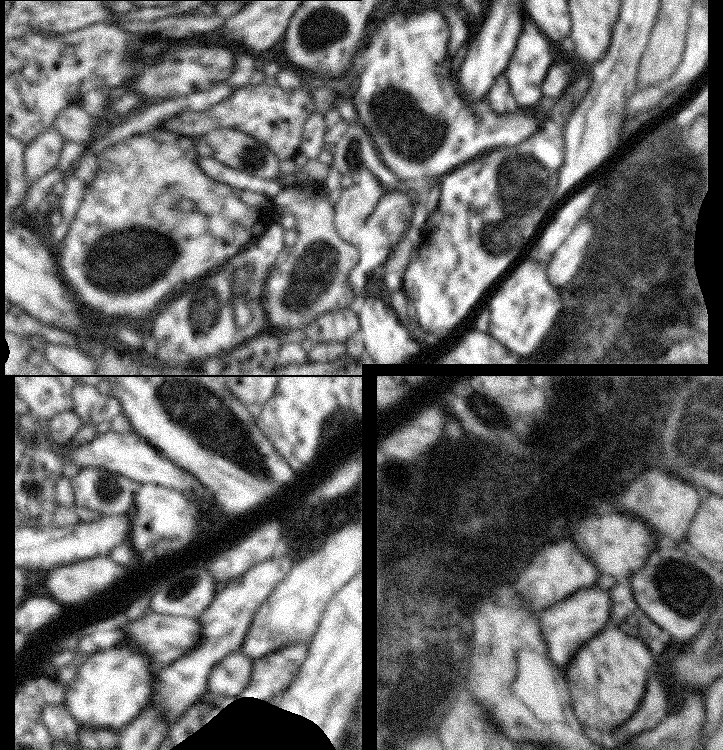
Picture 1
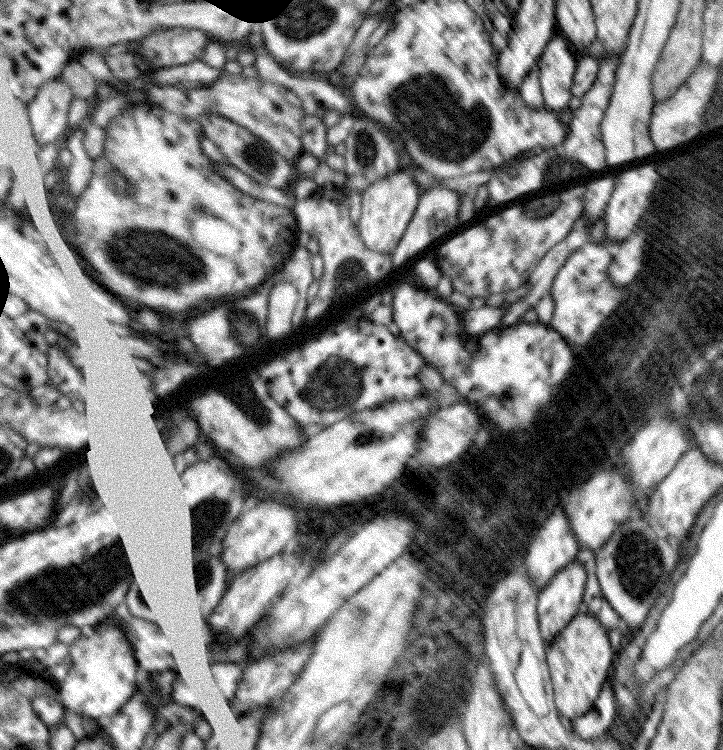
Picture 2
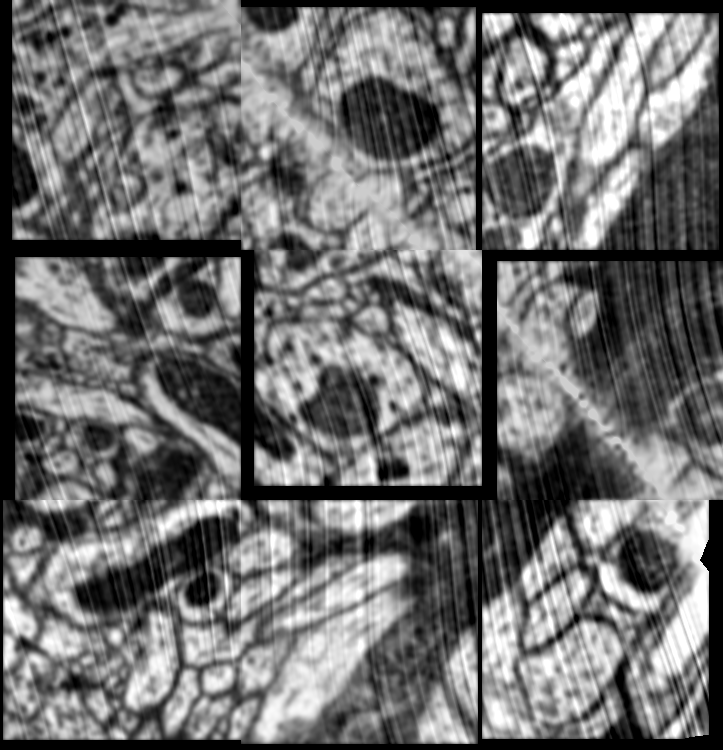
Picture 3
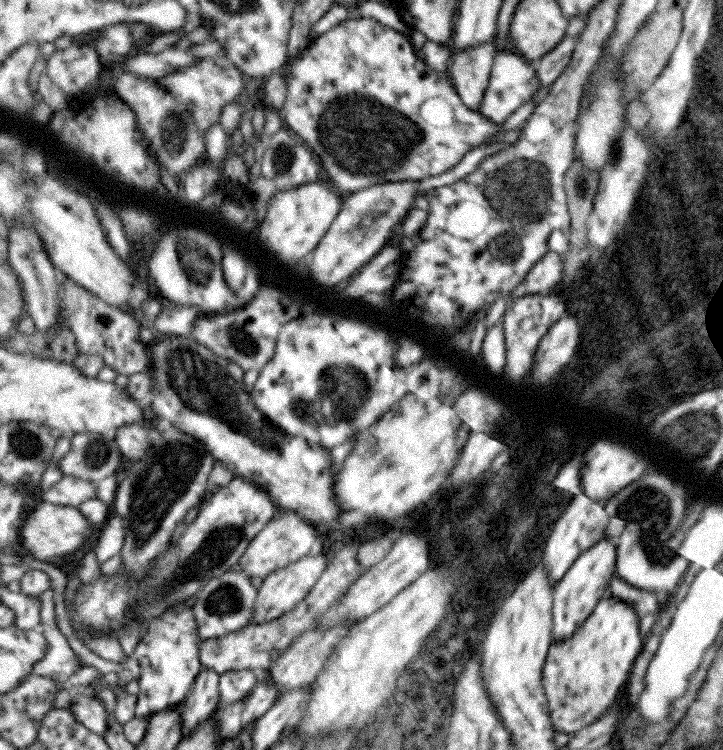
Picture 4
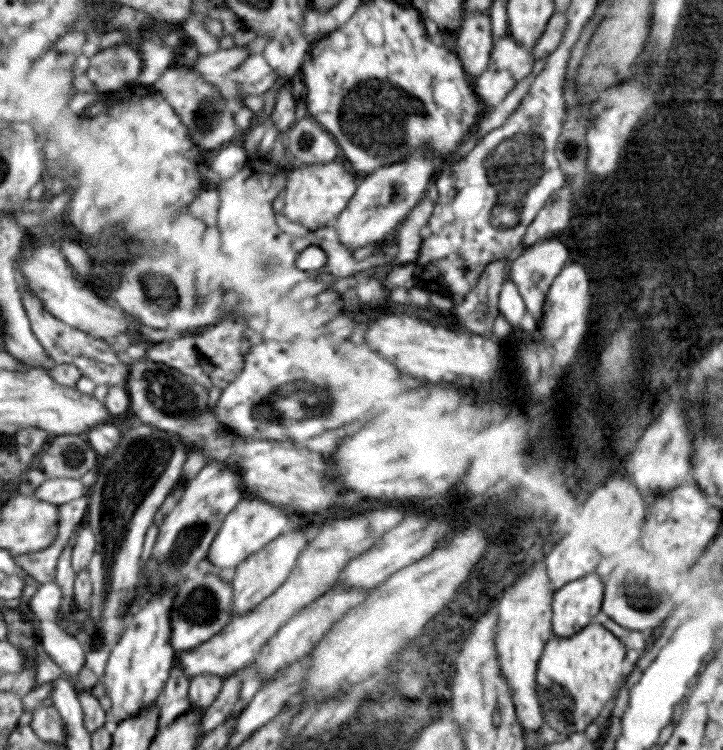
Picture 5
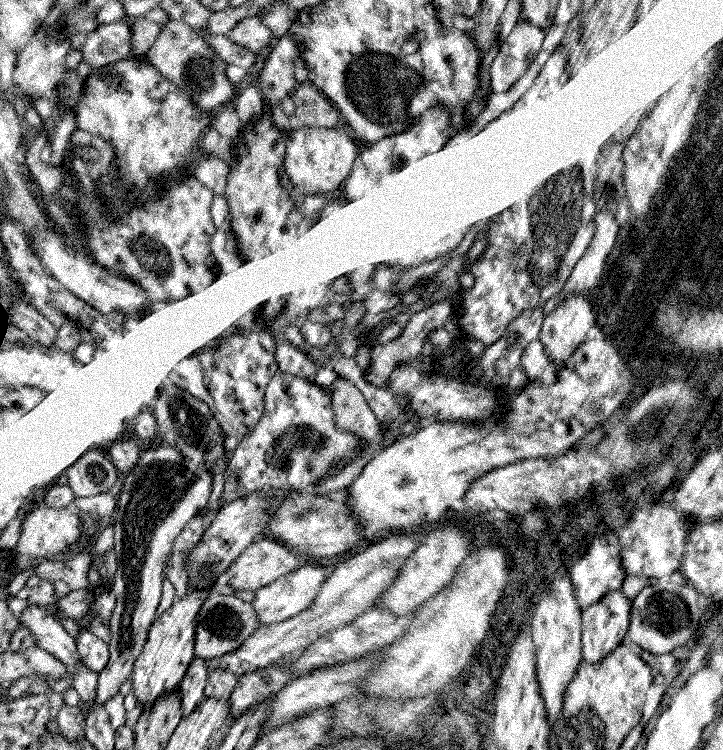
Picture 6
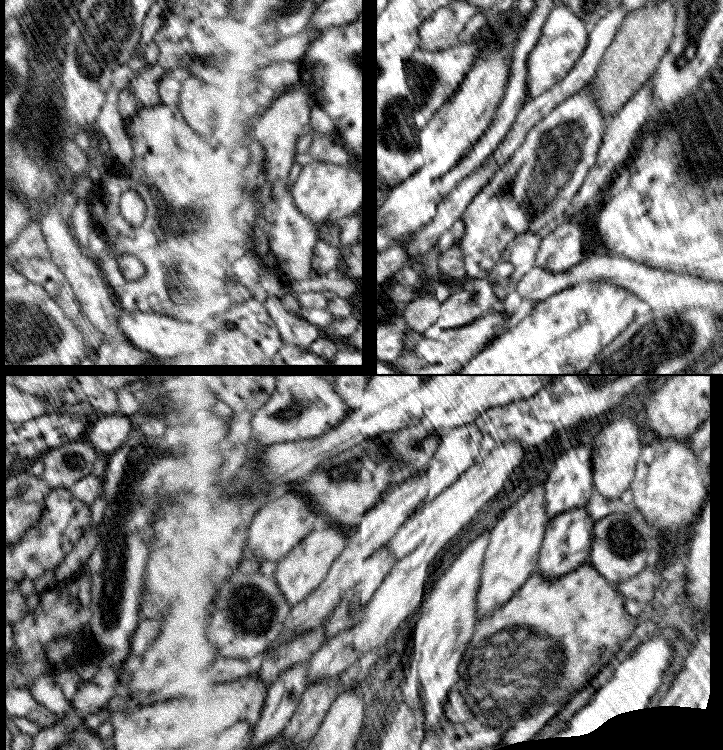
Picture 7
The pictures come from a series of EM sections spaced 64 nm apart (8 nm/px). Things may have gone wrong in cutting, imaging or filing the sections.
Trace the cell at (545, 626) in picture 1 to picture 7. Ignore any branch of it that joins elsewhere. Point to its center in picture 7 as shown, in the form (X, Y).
(567, 543)

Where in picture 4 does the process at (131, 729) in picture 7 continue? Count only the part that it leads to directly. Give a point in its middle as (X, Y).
(165, 733)

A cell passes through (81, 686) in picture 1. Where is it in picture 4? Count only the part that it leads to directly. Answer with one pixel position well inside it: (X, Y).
(168, 664)

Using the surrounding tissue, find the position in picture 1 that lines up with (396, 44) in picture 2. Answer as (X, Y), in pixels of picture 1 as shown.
(375, 51)

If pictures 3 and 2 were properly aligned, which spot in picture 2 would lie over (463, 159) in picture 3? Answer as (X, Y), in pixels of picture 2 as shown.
(519, 162)

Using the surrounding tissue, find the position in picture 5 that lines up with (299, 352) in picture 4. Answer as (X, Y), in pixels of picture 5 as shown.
(260, 371)

